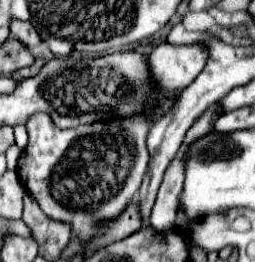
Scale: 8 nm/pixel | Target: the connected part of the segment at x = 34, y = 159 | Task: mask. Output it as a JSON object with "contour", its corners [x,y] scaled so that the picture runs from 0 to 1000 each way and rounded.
{"contour":[[[133,435],[110,473],[110,557],[86,573],[71,611],[71,672],[94,718],[141,756],[165,809],[208,840],[243,840],[282,855],[282,893],[314,916],[353,916],[361,878],[384,847],[416,847],[463,824],[494,779],[533,748],[549,695],[580,641],[580,573],[573,573],[573,511],[588,496],[580,450],[510,450],[510,458],[431,458],[376,473],[322,473],[298,489],[235,496],[212,481],[188,435]]]}

